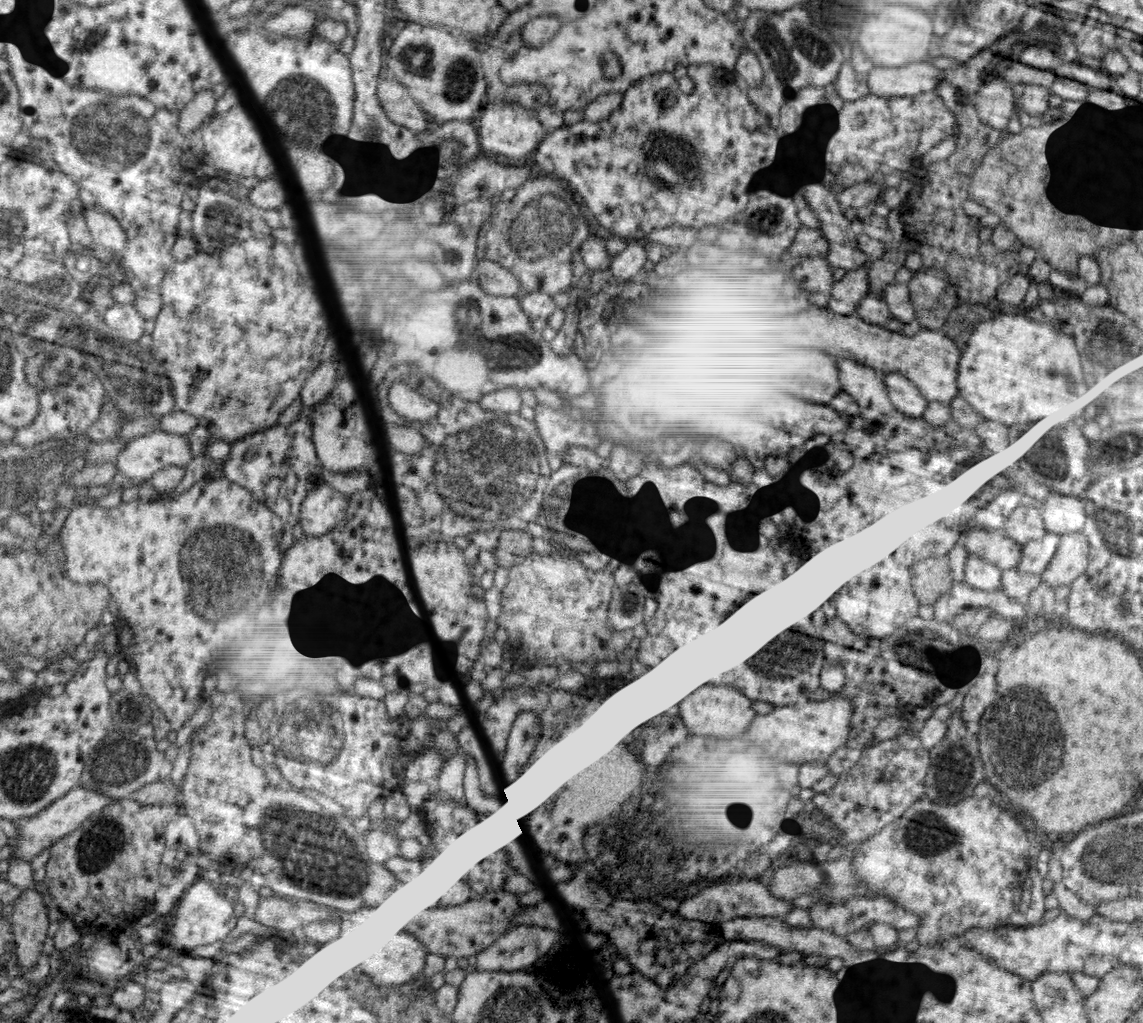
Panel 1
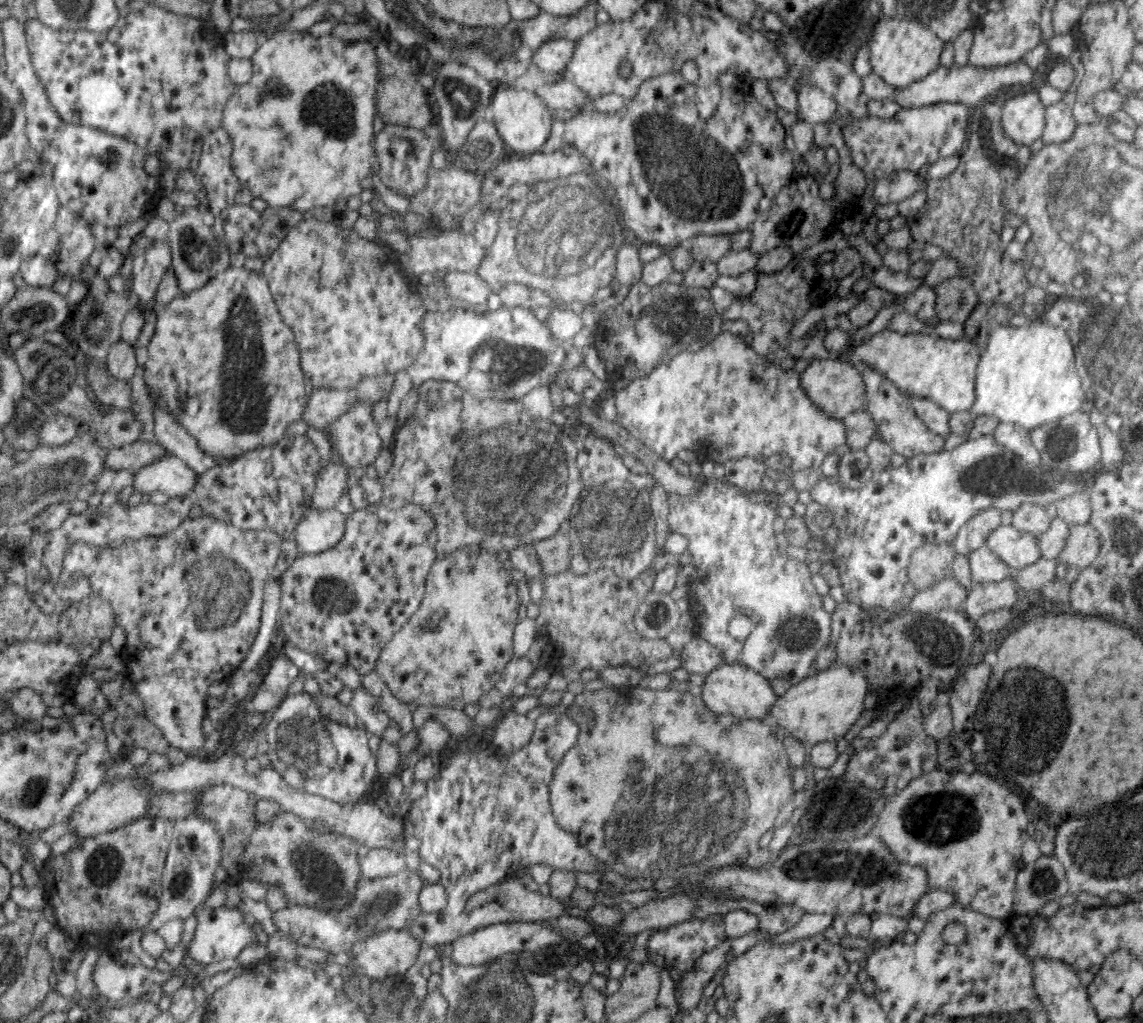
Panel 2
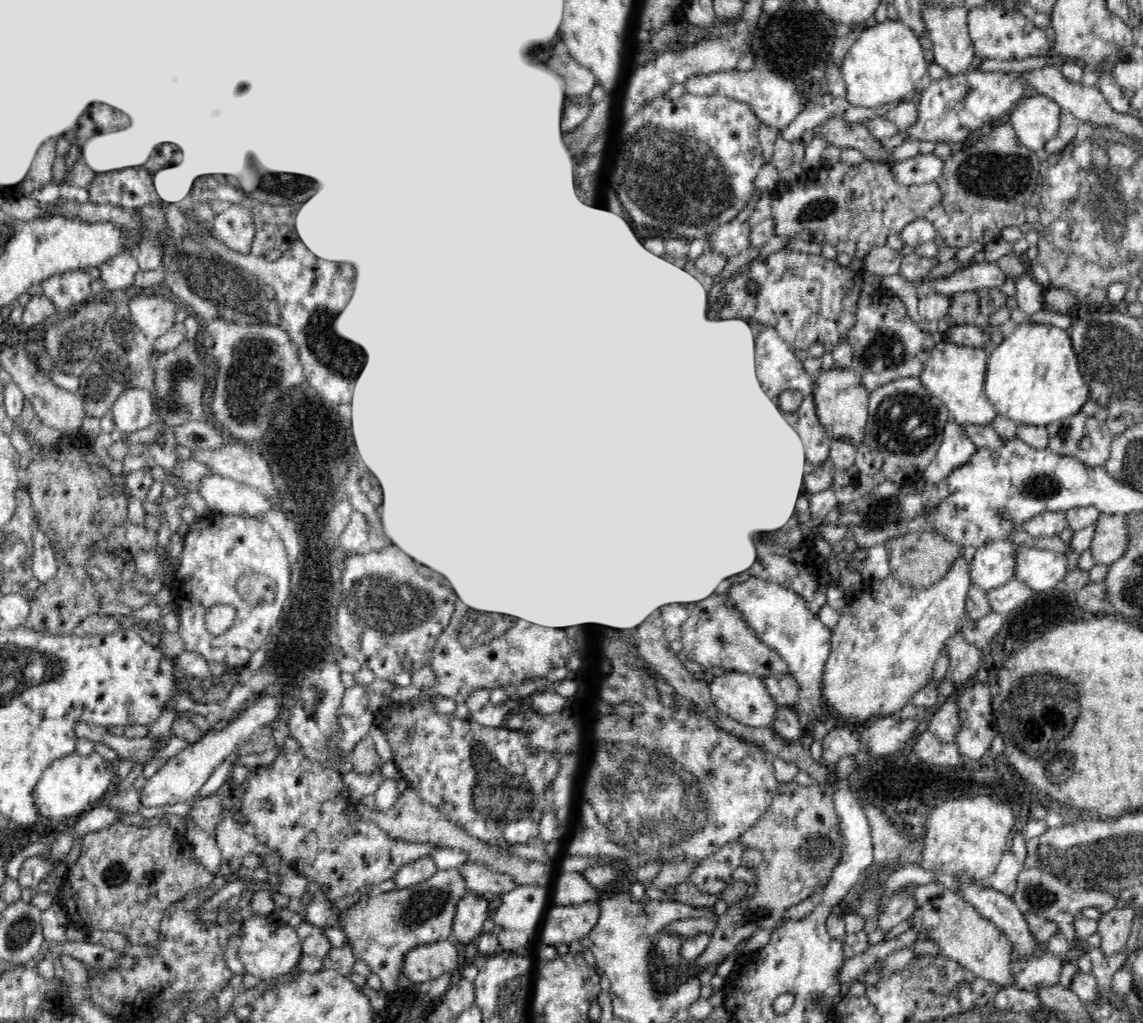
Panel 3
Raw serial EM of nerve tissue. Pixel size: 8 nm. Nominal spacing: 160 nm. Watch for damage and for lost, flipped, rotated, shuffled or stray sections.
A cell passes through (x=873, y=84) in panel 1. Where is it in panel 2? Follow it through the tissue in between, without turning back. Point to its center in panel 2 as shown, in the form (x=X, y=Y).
(x=968, y=85)

